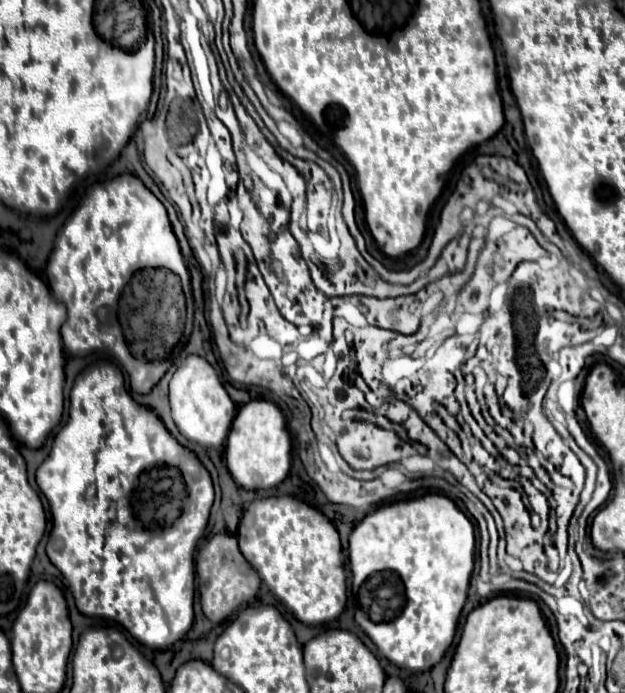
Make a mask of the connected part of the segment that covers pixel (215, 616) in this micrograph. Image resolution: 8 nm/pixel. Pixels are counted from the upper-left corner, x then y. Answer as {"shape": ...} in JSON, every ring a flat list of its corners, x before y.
{"shape":[[217,534,199,548,197,580,199,580,199,592,201,592,201,608,205,616,215,624,225,622,239,606,251,602,261,588,259,574,243,558,237,538,229,534]]}

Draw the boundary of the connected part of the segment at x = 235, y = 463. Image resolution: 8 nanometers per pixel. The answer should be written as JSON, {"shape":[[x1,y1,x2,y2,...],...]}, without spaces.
{"shape":[[251,400,245,406,239,406,237,418,233,420,233,434,229,434,229,446,225,446,225,462,233,480,245,490,269,490,277,488,291,470,291,436,287,432,285,418,281,410,269,400]]}

